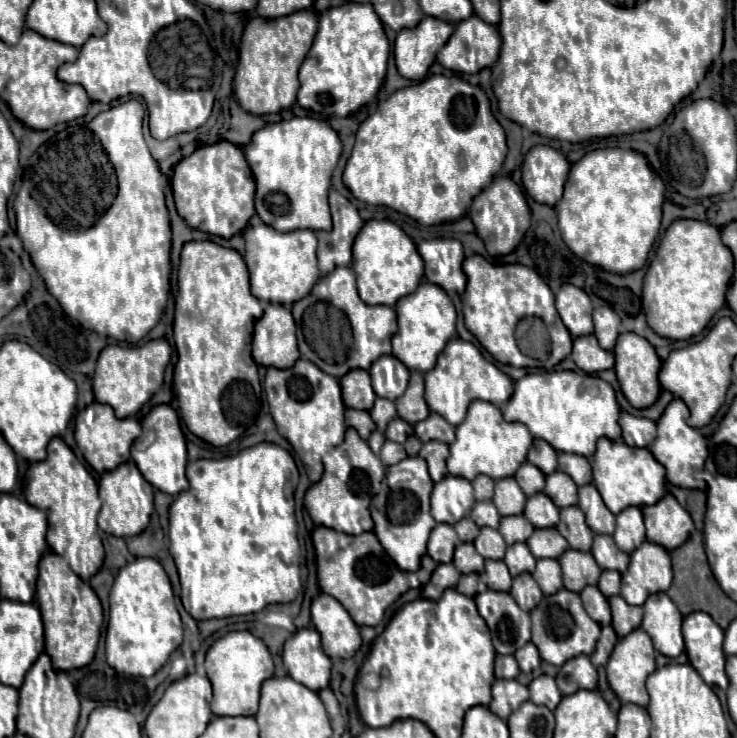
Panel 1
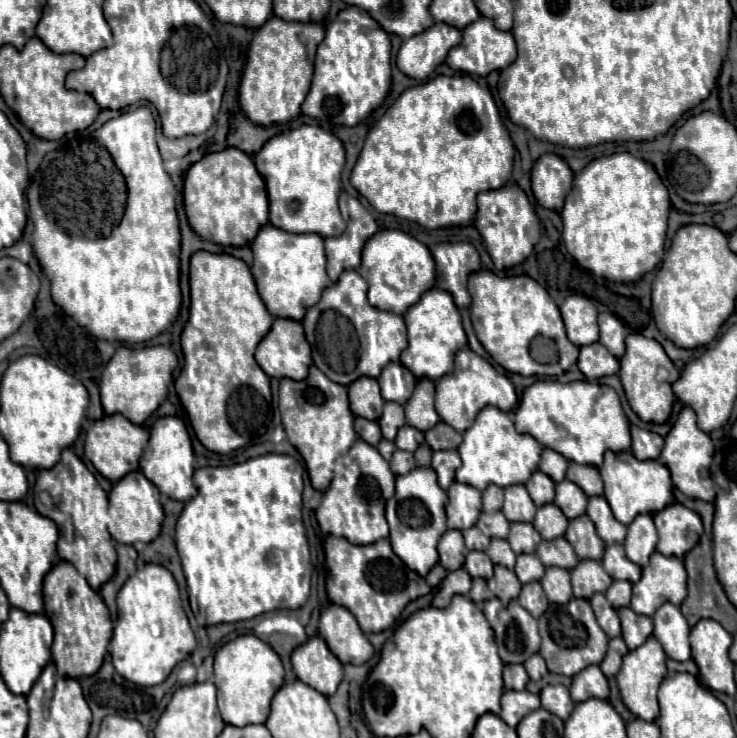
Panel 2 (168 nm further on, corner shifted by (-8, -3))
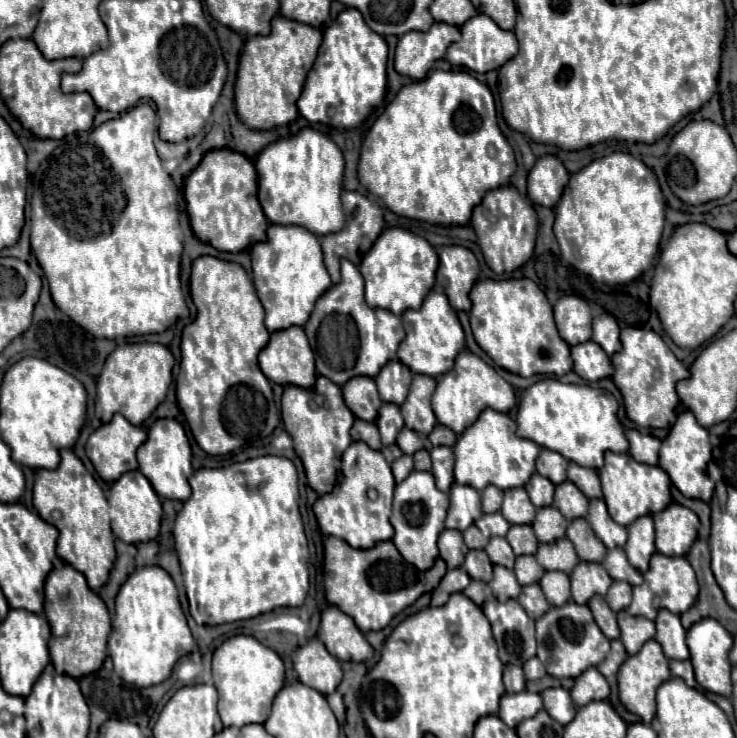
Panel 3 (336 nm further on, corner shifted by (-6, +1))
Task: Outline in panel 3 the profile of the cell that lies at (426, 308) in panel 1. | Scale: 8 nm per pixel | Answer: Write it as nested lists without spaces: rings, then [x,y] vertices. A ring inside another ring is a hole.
[[[432,291],[424,299],[420,309],[408,309],[402,315],[406,339],[400,343],[398,349],[398,359],[408,365],[412,373],[422,373],[422,375],[442,375],[448,373],[454,367],[456,355],[466,347],[464,341],[464,331],[462,325],[454,313],[454,309],[448,303],[448,297],[442,291]]]

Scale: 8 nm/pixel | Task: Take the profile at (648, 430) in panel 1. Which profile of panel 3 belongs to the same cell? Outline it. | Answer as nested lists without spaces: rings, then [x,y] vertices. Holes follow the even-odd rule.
[[[630,429],[626,431],[626,437],[630,441],[630,455],[638,461],[638,463],[658,463],[658,451],[660,451],[660,439],[648,435],[648,433],[640,433],[638,429]]]

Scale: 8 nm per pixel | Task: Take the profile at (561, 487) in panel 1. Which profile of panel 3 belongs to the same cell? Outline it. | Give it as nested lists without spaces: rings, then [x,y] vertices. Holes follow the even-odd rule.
[[[570,481],[556,485],[554,503],[552,503],[568,521],[586,517],[588,513],[588,497]]]

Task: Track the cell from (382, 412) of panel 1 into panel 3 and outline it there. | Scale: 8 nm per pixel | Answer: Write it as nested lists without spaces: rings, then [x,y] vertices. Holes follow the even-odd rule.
[[[384,403],[384,405],[380,407],[376,425],[378,425],[378,429],[380,429],[380,437],[382,437],[382,443],[384,443],[384,445],[396,443],[396,435],[398,435],[400,429],[404,427],[400,407],[398,407],[398,405],[392,405],[392,403]]]

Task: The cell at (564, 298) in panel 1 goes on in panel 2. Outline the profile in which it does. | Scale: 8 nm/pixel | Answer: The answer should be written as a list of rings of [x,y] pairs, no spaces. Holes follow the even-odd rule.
[[[570,295],[564,299],[562,307],[562,319],[566,325],[568,339],[582,347],[586,343],[596,343],[598,341],[598,311],[594,303],[582,295]]]

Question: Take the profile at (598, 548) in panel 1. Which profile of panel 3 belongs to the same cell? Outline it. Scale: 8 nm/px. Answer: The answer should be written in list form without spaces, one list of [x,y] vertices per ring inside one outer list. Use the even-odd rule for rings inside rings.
[[[620,547],[618,549],[610,549],[606,553],[606,559],[604,559],[602,565],[608,571],[608,575],[612,575],[614,581],[628,581],[630,585],[640,585],[642,583],[640,571],[636,571],[628,563],[628,559],[626,559],[626,555],[624,555],[624,551]]]

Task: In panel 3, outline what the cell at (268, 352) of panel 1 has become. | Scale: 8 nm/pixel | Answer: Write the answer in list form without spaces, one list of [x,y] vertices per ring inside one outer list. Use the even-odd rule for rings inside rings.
[[[288,327],[284,331],[276,331],[270,335],[268,345],[260,351],[258,355],[260,369],[264,375],[278,383],[278,385],[298,385],[298,387],[312,387],[316,383],[316,365],[314,365],[314,355],[310,349],[310,343],[304,335],[302,327]]]

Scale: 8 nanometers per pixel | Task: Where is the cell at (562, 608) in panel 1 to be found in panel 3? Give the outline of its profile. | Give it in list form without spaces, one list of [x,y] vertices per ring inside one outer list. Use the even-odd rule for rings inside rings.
[[[568,601],[562,607],[550,607],[540,619],[536,619],[536,641],[538,641],[538,659],[544,663],[548,675],[562,679],[576,679],[580,671],[598,665],[610,651],[610,641],[604,637],[588,605],[578,605]]]

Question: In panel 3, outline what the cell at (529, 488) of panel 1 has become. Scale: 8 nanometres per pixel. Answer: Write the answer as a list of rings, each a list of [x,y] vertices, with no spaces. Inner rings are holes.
[[[534,473],[532,479],[526,483],[524,487],[534,503],[534,507],[548,507],[552,505],[552,497],[554,497],[554,485],[550,479],[544,479],[542,475]]]

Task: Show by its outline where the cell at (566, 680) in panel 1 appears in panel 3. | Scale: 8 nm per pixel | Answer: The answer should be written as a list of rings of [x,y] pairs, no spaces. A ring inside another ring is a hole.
[[[590,667],[588,671],[584,671],[580,677],[576,677],[576,683],[570,691],[572,701],[582,707],[590,701],[604,701],[610,695],[610,687],[604,679],[604,675],[600,675],[600,671],[596,667]]]

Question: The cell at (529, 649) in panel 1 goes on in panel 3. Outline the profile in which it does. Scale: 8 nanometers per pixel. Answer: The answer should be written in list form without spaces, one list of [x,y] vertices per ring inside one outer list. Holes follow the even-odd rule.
[[[532,657],[532,659],[528,659],[524,663],[524,675],[526,675],[528,681],[536,681],[536,679],[546,675],[546,669],[544,669],[544,665],[542,665],[542,661],[538,657]]]

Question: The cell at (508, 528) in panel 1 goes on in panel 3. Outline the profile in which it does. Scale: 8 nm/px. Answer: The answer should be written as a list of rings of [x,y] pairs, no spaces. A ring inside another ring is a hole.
[[[512,525],[506,539],[516,555],[534,555],[538,549],[538,539],[530,525]]]

